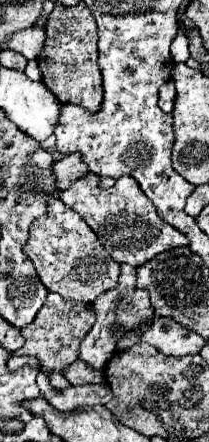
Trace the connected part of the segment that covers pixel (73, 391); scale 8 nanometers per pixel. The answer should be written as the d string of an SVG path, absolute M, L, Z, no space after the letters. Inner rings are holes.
M45 373L37 375L37 385L41 389L41 397L47 399L51 405L55 405L61 411L71 411L87 405L107 405L107 401L112 399L113 393L107 383L104 384L85 384L75 387L69 385L63 391L57 391L51 387L49 379Z

